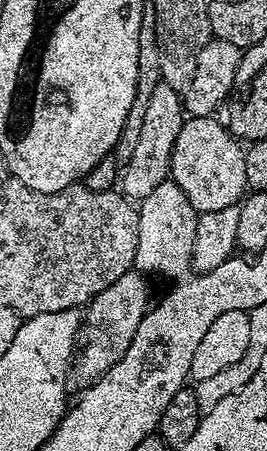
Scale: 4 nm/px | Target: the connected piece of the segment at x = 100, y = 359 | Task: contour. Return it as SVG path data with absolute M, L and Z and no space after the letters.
M139 271L127 273L88 302L82 313L83 344L74 357L74 377L81 381L81 386L87 387L97 381L118 363L118 359L122 359L122 355L126 355L134 331L138 331L138 323L142 323L150 308L148 281L149 278Z

